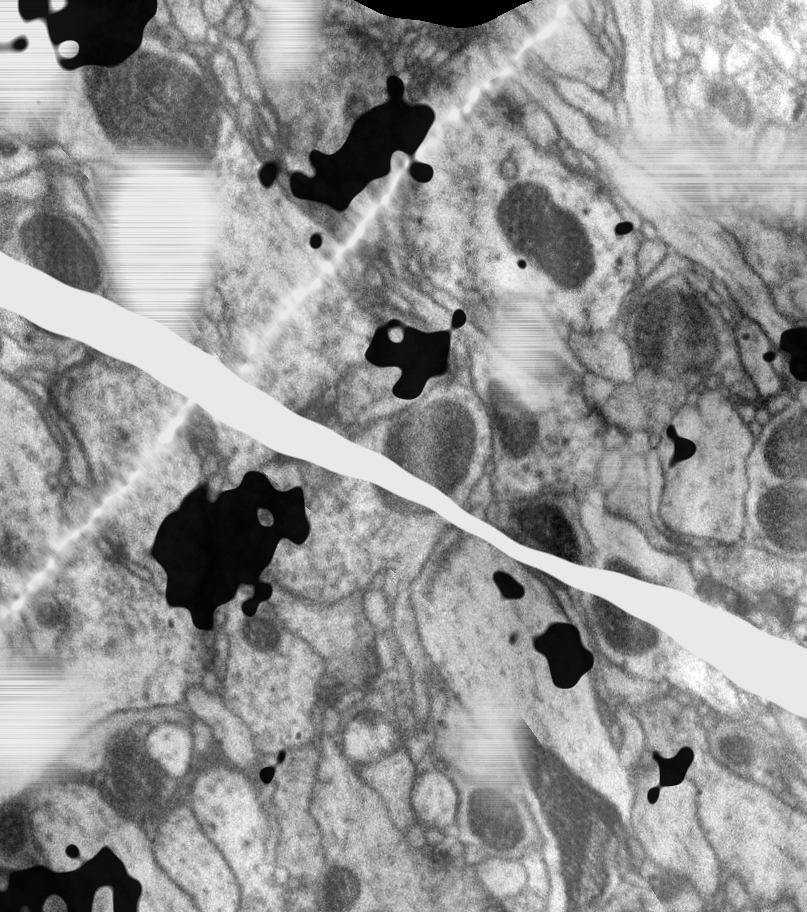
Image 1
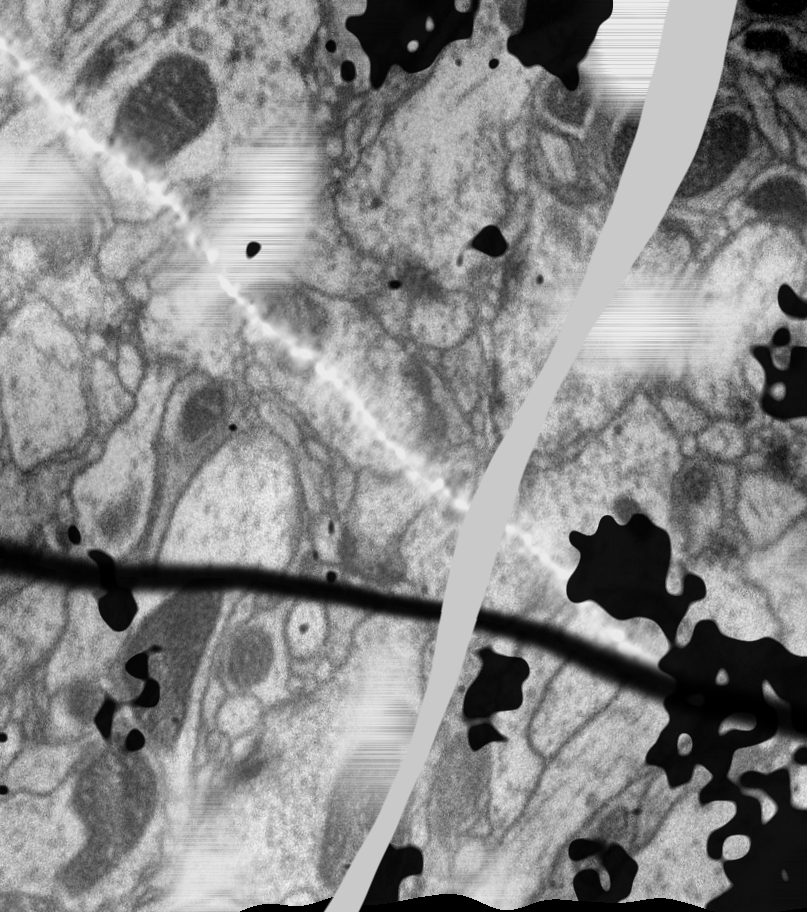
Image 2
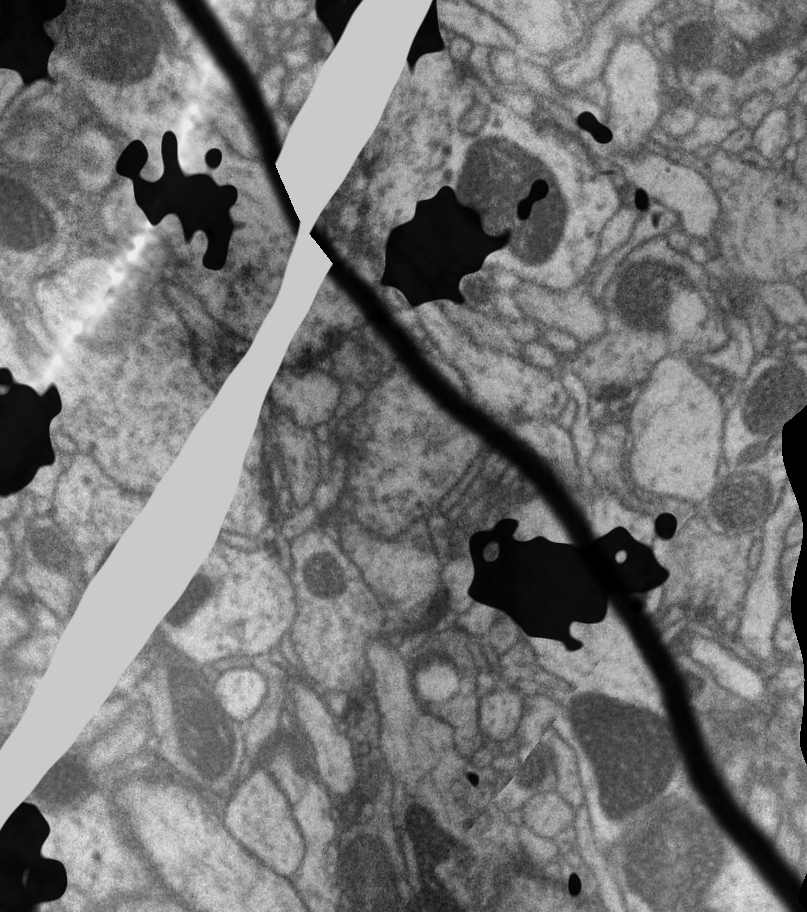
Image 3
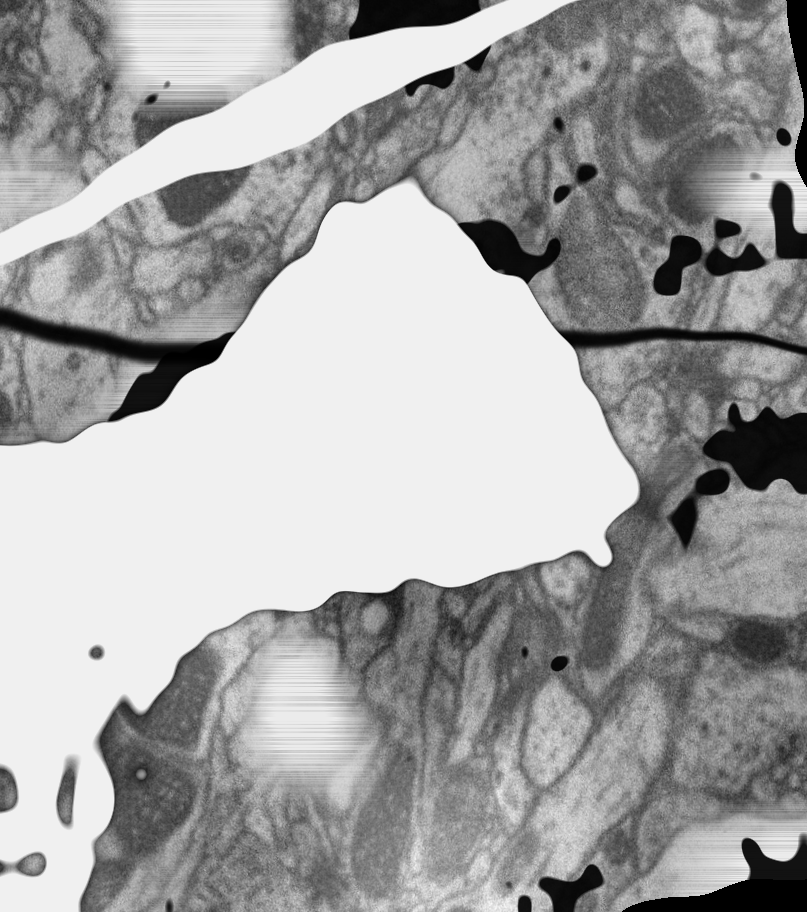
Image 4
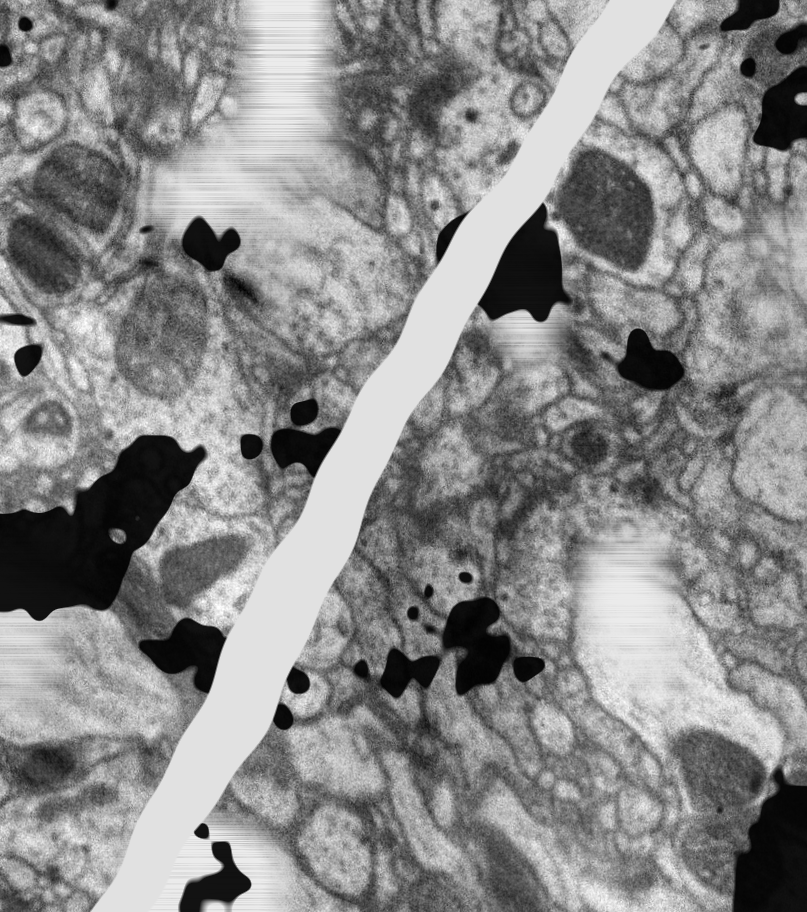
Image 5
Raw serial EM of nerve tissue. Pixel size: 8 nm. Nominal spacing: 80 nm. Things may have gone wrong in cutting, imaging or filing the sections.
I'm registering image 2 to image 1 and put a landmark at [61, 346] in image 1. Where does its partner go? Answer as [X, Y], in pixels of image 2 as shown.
[682, 206]

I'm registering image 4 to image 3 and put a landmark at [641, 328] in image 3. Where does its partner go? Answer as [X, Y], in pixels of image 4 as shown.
[92, 297]

